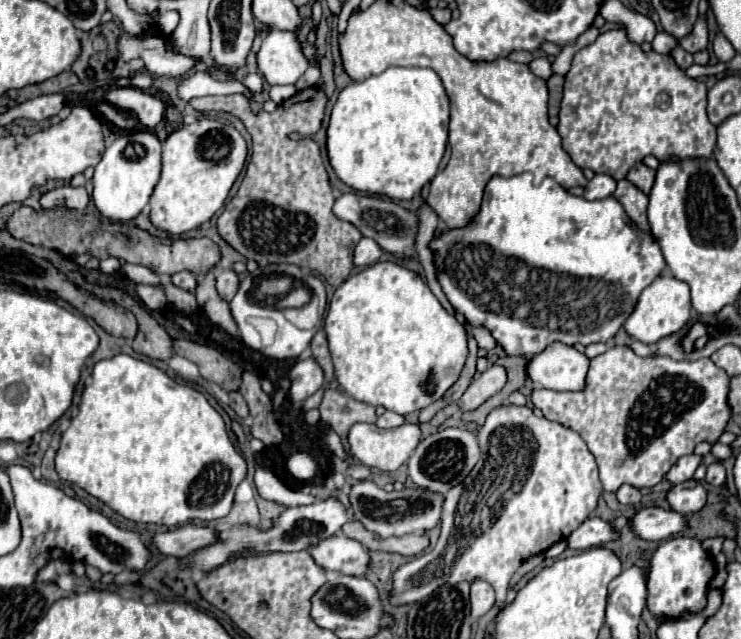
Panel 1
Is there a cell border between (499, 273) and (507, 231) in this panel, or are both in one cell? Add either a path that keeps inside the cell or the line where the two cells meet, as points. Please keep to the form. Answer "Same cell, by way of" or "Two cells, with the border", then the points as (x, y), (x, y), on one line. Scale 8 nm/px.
Same cell, by way of (497, 250)

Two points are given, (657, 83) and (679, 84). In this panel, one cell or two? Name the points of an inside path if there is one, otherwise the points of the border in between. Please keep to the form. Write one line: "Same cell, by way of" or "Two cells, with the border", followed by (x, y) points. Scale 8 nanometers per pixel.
Same cell, by way of (668, 78)

